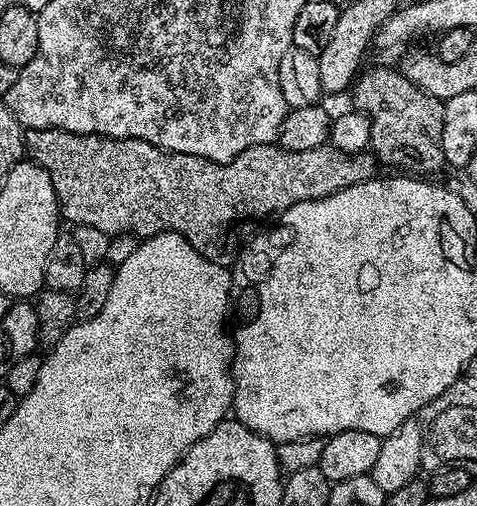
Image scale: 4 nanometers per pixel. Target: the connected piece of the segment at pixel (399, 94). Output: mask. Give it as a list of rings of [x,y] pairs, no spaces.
[[[369,68],[360,71],[349,96],[355,99],[354,107],[373,121],[370,151],[376,161],[380,165],[388,164],[391,167],[388,169],[416,178],[427,178],[432,175],[430,172],[444,171],[441,150],[443,101],[418,88],[402,71]]]

